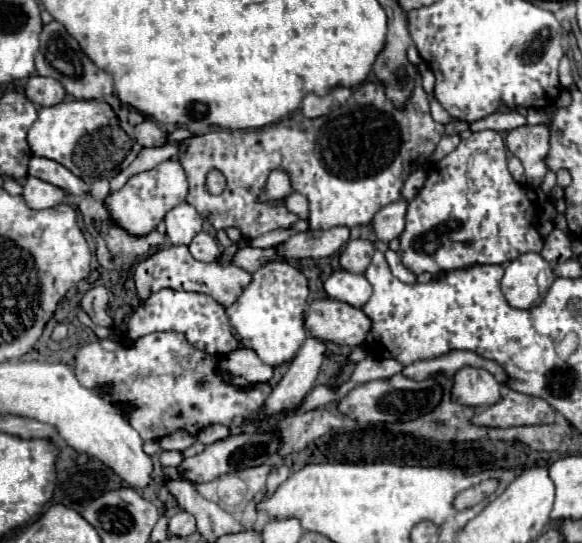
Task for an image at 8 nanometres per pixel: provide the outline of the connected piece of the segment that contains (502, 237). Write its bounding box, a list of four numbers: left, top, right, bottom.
[399,130,543,274]

